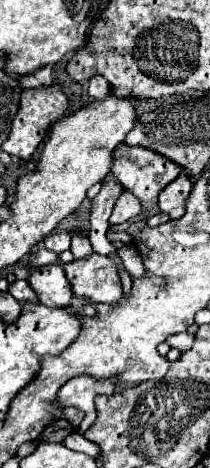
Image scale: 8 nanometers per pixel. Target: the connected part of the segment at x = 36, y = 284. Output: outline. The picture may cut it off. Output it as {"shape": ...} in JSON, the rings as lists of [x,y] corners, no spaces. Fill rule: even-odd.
{"shape":[[[60,264],[32,268],[28,282],[34,288],[34,292],[38,294],[38,300],[50,308],[52,306],[68,306],[74,296]]]}

